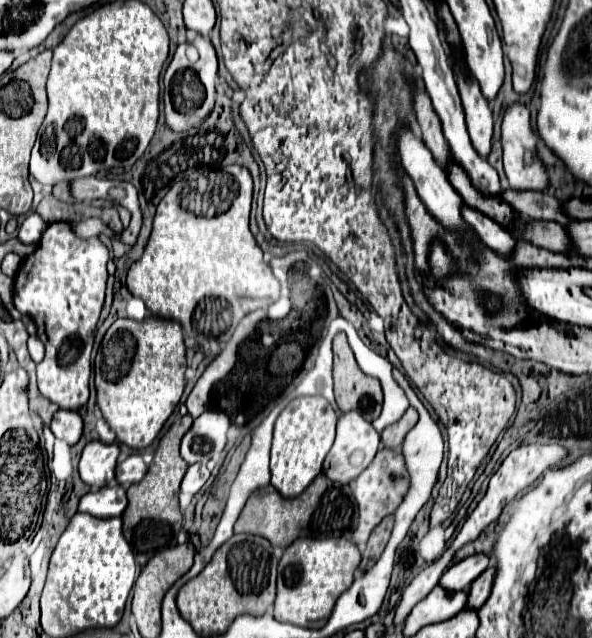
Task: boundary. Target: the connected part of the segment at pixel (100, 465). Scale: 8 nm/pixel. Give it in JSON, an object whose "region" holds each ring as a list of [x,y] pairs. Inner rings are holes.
{"region":[[[90,441],[84,447],[78,465],[82,481],[92,489],[100,489],[108,485],[114,477],[118,455],[120,455],[120,447],[116,443],[106,445],[100,441]]]}

